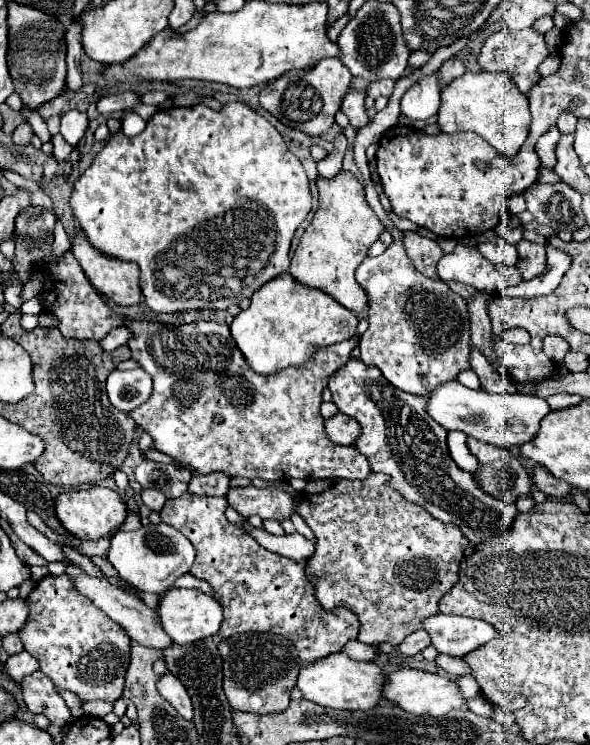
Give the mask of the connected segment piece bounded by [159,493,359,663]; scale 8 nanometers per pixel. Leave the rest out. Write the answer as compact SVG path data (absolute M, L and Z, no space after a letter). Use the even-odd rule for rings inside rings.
M185 493L179 499L167 499L159 511L161 521L181 531L197 551L189 573L211 585L213 597L225 611L219 635L231 637L233 633L245 631L277 633L291 641L299 657L307 663L337 653L347 645L347 641L357 639L357 615L343 605L325 609L317 601L315 585L309 581L305 571L307 563L263 549L255 539L247 537L247 533L227 521L223 515L223 501L227 499Z

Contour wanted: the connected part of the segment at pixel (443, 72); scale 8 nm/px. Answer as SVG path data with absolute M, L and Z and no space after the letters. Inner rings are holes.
M451 57L451 59L445 61L445 63L439 67L439 71L437 71L437 75L439 75L439 85L445 87L445 85L449 85L455 77L461 77L463 73L465 73L463 61L459 61L457 57Z

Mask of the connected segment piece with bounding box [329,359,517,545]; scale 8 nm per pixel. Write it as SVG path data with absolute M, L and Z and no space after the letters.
M349 359L339 371L329 377L329 389L337 409L359 421L363 433L355 447L367 457L373 471L391 477L391 485L421 505L427 513L443 523L453 523L461 533L477 545L485 537L505 533L517 515L517 507L491 497L469 473L463 473L451 461L447 449L447 431L435 425L425 413L425 397L411 395L387 385L379 369L363 365L359 359Z

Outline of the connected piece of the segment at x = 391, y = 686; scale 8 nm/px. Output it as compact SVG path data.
M401 667L389 675L385 675L385 685L383 685L383 697L387 701L391 701L393 705L405 709L407 713L413 715L447 715L453 709L459 709L463 705L459 687L455 681L441 677L441 675L433 675L433 673L425 673L425 671L417 671L411 667Z

